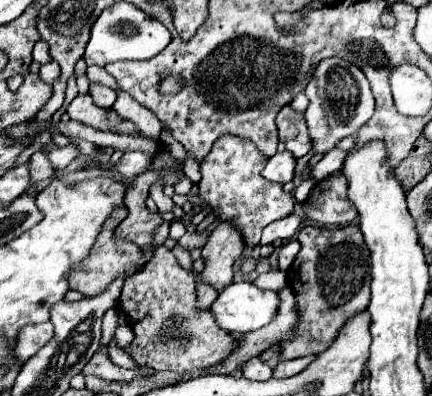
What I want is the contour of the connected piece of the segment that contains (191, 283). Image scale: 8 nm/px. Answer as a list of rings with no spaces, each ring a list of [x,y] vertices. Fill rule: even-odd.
[[[157,247],[153,259],[139,273],[127,277],[121,291],[119,309],[129,317],[129,327],[135,333],[125,353],[137,365],[147,365],[155,371],[185,373],[221,363],[231,355],[237,339],[217,327],[211,311],[197,311],[195,301],[195,275],[177,263],[173,251]]]

